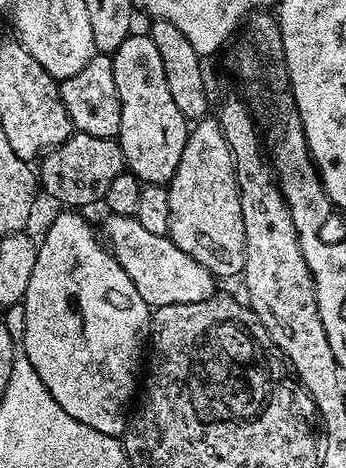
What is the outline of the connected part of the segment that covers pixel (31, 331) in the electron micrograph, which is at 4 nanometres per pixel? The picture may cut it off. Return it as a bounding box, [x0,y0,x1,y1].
[22,213,152,438]

